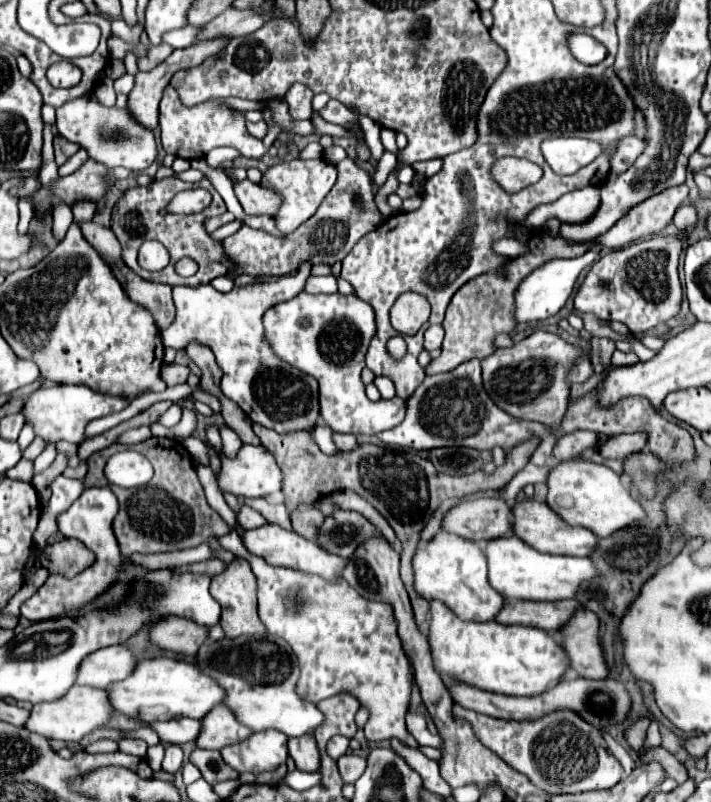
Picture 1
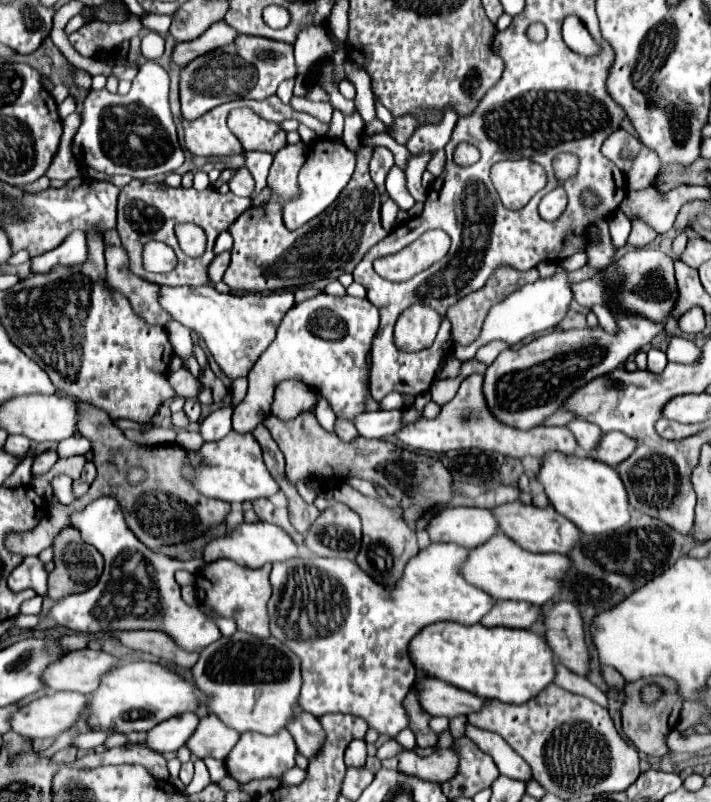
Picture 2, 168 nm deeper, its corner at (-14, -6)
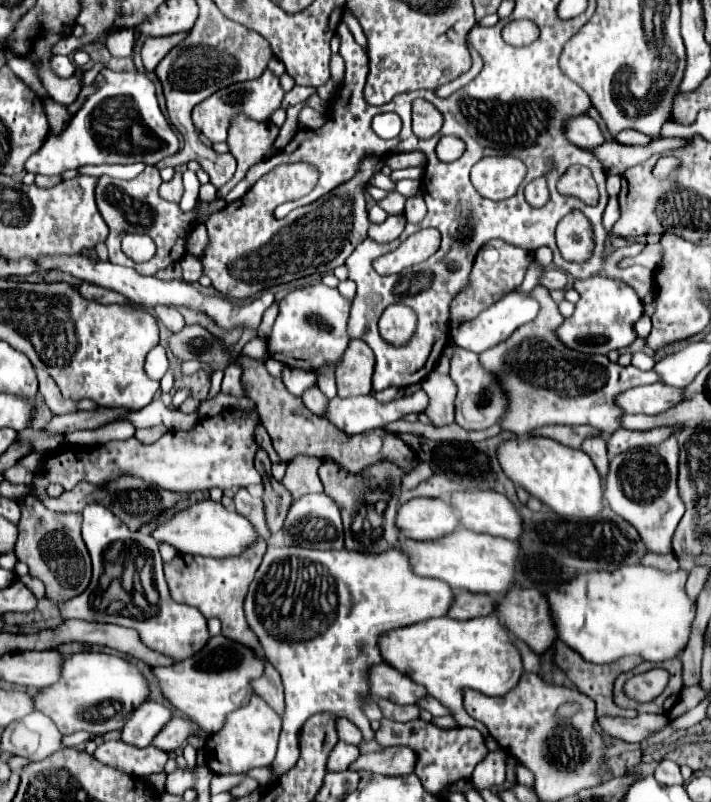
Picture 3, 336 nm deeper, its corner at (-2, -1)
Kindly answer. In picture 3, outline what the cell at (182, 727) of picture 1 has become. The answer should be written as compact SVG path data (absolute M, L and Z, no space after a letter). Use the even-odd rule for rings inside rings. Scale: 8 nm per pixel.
M155 701L141 703L121 729L121 741L133 747L147 747L151 739L171 719L171 711Z

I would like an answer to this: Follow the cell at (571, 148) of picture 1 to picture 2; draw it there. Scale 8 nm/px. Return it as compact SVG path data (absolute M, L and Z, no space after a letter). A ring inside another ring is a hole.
M625 130L613 132L601 146L601 152L605 158L609 158L621 172L629 172L633 166L633 160L641 152L641 140L631 136Z

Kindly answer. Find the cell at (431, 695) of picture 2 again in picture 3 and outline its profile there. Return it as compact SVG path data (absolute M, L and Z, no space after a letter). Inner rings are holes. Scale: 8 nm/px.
M387 663L371 667L371 675L367 675L367 681L371 683L371 695L375 699L383 697L399 705L415 705L421 697L427 695L425 687L413 683L409 677Z

